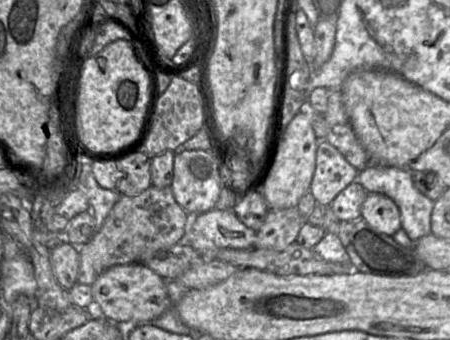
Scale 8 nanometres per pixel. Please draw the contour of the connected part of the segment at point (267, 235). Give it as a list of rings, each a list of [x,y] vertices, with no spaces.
[[[297,207],[269,210],[263,226],[256,232],[253,248],[285,250],[296,241],[305,221]]]

